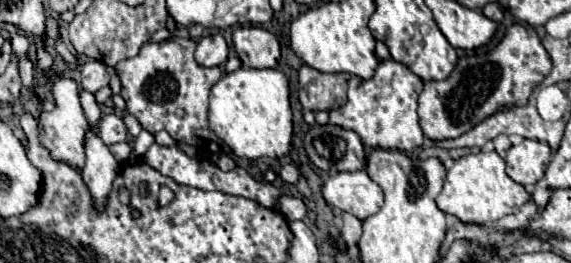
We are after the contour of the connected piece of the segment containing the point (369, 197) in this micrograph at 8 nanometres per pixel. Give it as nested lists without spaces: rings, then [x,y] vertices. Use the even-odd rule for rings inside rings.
[[[365,170],[357,172],[339,172],[331,176],[325,184],[325,202],[331,208],[339,208],[365,220],[379,212],[383,192],[381,188],[369,178]]]

